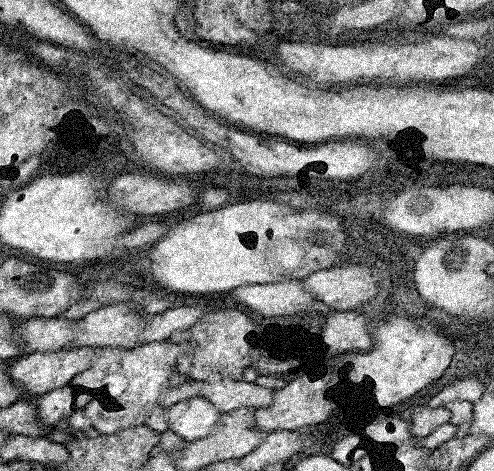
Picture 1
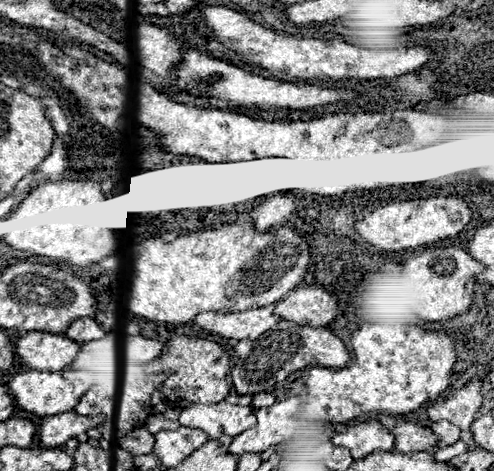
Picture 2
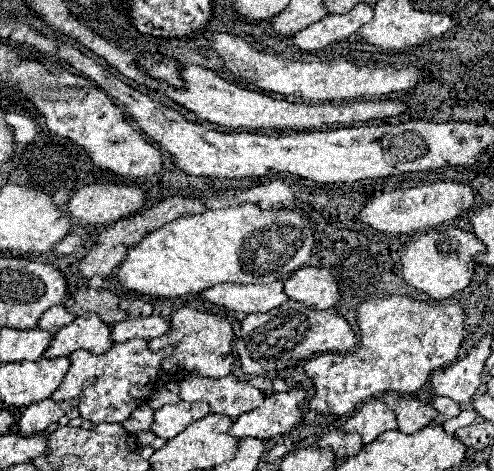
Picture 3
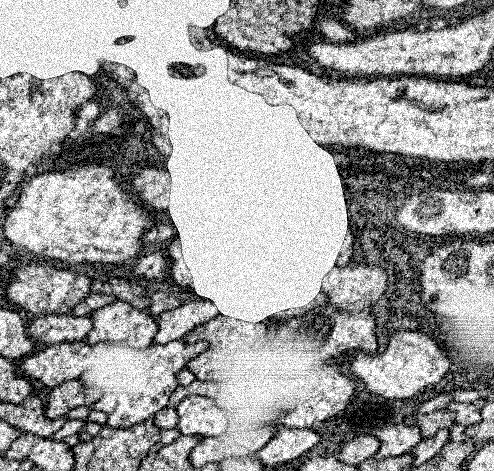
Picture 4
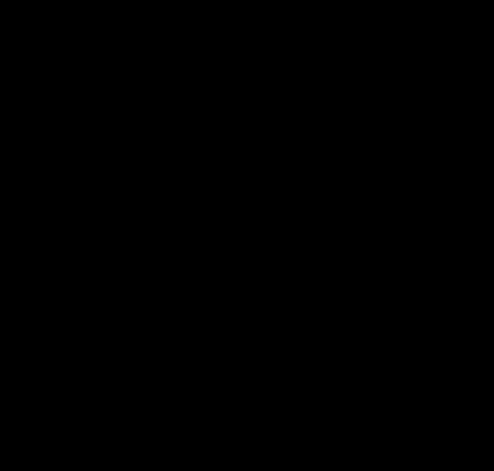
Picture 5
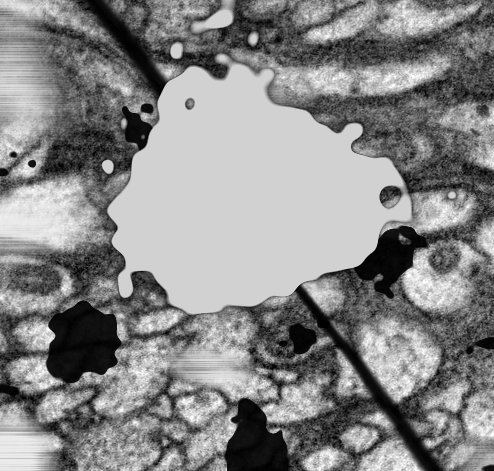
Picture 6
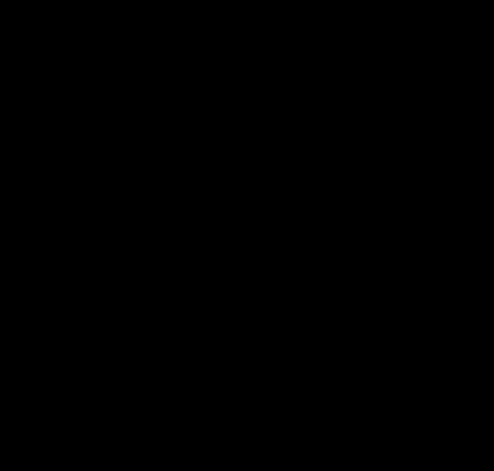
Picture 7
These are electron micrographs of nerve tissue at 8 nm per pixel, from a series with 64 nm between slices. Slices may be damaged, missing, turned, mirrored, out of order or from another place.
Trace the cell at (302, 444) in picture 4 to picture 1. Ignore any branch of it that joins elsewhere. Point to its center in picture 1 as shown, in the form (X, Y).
(277, 446)

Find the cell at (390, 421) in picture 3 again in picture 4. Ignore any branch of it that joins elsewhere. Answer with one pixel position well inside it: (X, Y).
(397, 440)

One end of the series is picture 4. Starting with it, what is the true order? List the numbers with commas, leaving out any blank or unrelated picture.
4, 1, 6, 2, 3

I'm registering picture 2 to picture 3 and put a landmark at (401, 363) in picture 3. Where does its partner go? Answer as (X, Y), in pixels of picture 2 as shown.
(393, 382)

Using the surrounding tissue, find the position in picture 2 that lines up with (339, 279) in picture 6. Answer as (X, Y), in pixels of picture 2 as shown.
(338, 290)

